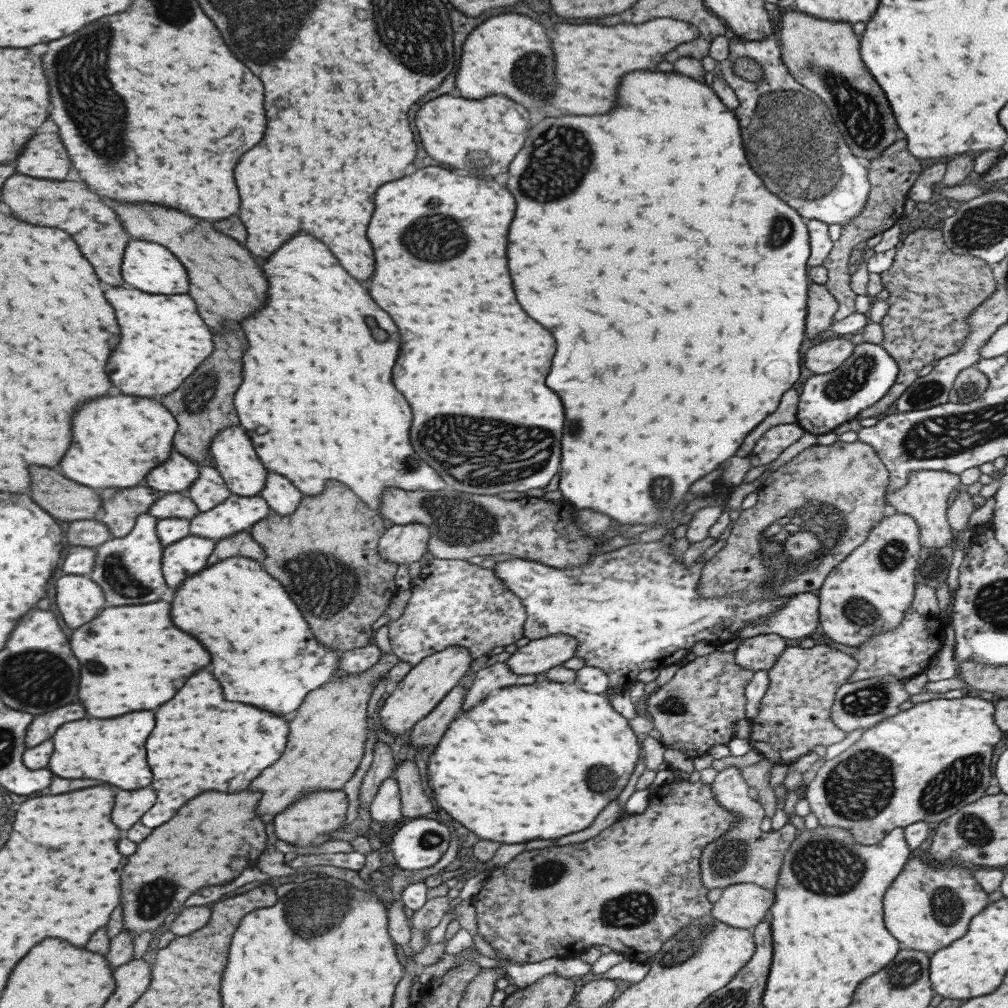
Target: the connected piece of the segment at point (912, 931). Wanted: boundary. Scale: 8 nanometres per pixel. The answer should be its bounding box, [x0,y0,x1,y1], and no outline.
[884,857,990,954]

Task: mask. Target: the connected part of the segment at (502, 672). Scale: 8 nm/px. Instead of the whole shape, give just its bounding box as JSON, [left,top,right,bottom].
[462,662,536,710]

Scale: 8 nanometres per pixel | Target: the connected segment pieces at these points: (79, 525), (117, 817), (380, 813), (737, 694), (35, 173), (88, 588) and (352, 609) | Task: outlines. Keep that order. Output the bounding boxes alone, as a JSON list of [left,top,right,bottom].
[[66,519,110,548],[112,788,156,830],[369,778,403,824],[645,649,752,758],[16,134,70,180],[56,575,104,628],[248,480,400,652]]

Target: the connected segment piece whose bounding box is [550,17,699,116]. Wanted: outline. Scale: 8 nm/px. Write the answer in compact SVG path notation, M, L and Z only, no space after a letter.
M657 18L656 20L648 20L644 24L618 24L618 26L598 26L598 24L582 24L582 26L574 26L574 24L556 24L556 38L552 40L552 48L556 52L556 92L554 98L550 100L550 104L554 108L566 110L570 114L606 114L610 110L614 110L618 106L618 86L620 80L626 76L626 72L656 72L658 64L664 62L664 56L680 46L682 42L688 42L699 37L697 26L692 23L676 20L673 18Z

